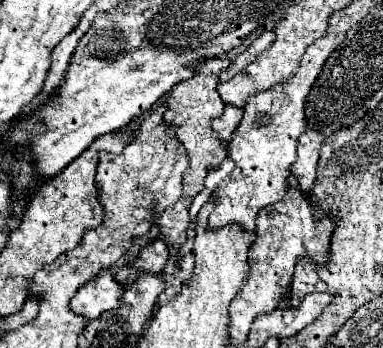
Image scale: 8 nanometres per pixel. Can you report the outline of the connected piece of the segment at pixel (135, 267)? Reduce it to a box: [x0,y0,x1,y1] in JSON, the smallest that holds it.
[116,238,168,284]

